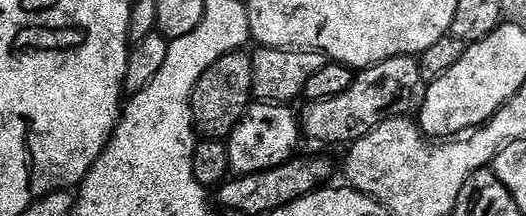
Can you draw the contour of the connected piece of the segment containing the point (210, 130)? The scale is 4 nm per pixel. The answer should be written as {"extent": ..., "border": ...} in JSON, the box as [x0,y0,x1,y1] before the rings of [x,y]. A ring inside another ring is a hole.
{"extent":[191,50,253,140],"border":[[[243,50],[229,52],[229,56],[221,56],[201,80],[197,80],[197,88],[193,88],[191,107],[195,121],[196,135],[207,140],[226,140],[237,128],[241,116],[245,116],[248,106],[253,101],[253,64],[251,54]]]}

